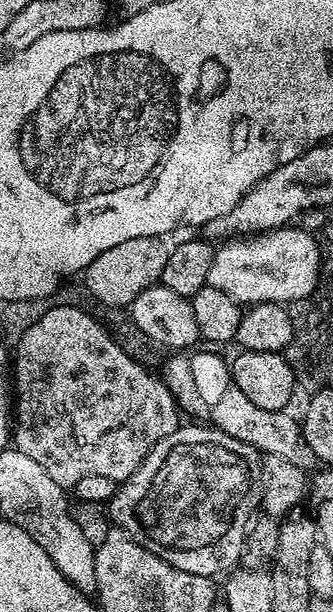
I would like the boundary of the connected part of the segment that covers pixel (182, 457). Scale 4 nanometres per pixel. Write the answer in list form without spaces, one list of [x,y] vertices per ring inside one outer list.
[[[184,423],[181,424],[179,429],[175,429],[173,433],[166,435],[166,439],[162,439],[150,450],[146,459],[138,467],[138,471],[134,471],[134,475],[130,475],[130,479],[126,479],[117,488],[116,494],[112,496],[111,501],[107,502],[106,508],[115,528],[126,531],[126,535],[130,535],[133,541],[136,541],[142,547],[146,547],[146,551],[158,555],[158,559],[178,567],[178,571],[190,571],[194,575],[216,579],[240,565],[244,535],[253,520],[254,514],[261,508],[263,496],[264,463],[259,451],[246,443],[242,443],[242,439],[234,439],[230,435],[226,435],[221,429],[211,428],[204,423]]]

